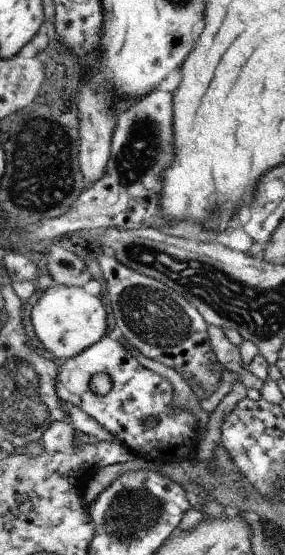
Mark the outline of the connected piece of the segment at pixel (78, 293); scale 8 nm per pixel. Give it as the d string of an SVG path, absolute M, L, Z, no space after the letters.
M59 284L46 289L42 297L34 305L34 309L32 309L32 329L36 333L38 347L42 345L42 351L48 352L51 356L58 359L70 359L82 353L82 351L88 349L91 345L98 343L98 341L107 335L106 321L108 321L108 313L104 309L100 297L91 295L83 287L74 287L74 285L68 287Z

